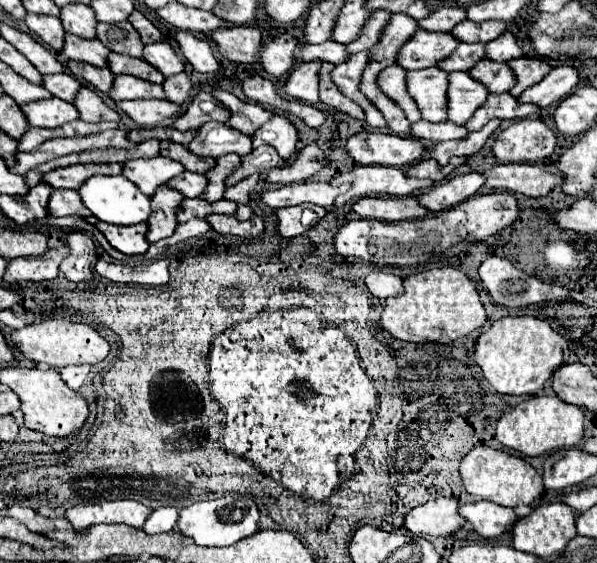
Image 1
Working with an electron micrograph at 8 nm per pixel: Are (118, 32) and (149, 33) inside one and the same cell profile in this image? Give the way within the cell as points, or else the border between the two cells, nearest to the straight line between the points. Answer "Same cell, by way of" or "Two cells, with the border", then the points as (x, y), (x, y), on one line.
Two cells, with the border (127, 21), (131, 23), (131, 25), (137, 30), (137, 33), (139, 33), (139, 37), (141, 38), (141, 41), (144, 44)

